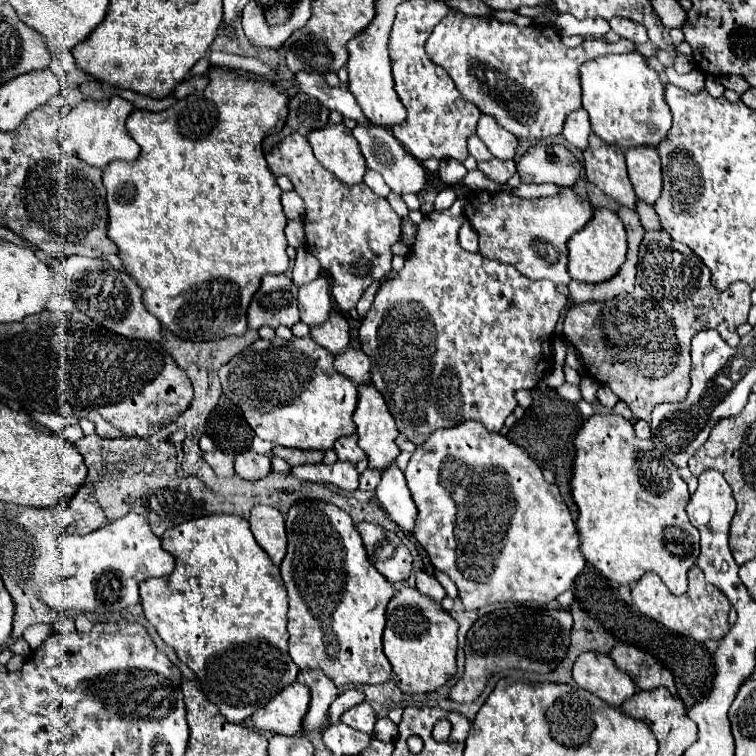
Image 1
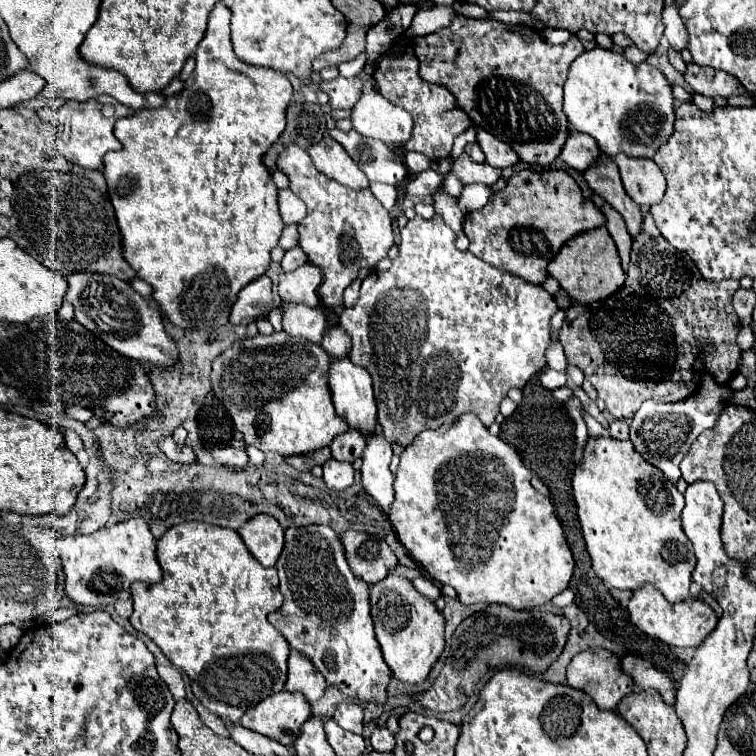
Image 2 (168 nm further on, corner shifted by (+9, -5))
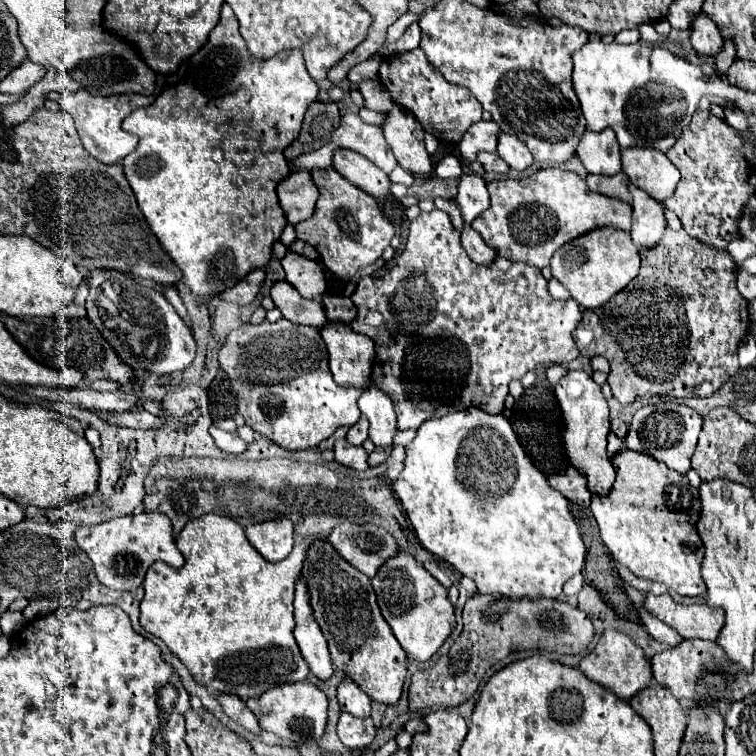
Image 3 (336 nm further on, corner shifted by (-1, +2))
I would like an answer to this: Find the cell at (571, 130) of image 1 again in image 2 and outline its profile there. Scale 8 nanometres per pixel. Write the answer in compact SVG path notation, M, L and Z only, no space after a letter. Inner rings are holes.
M570 131L568 141L560 153L560 159L568 167L576 169L578 173L584 173L586 169L590 169L592 165L598 163L596 159L600 159L600 155L602 155L602 151L600 151L596 139L592 139L588 135L580 135L578 131Z

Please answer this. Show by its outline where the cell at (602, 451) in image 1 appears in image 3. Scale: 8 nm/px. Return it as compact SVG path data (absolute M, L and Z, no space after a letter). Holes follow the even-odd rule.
M634 450L612 456L616 482L608 494L592 494L590 510L612 558L638 578L660 582L680 596L702 596L706 584L700 574L705 548L696 531L700 510L698 490L666 464Z

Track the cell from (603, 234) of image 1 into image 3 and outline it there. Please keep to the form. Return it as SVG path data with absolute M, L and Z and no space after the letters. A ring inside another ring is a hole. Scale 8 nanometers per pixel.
M596 228L594 232L586 232L558 248L552 256L550 266L554 278L560 280L564 288L568 288L572 298L582 308L594 310L636 278L640 256L638 246L632 242L628 232L622 232L620 228Z

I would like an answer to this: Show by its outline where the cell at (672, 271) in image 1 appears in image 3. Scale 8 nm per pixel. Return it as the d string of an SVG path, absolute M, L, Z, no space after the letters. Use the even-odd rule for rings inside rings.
M690 242L690 244L682 244L682 246L656 244L654 248L640 248L640 258L642 258L642 266L640 266L638 276L624 290L620 290L602 310L586 310L584 312L582 322L574 330L574 340L580 348L580 354L586 358L592 358L594 354L602 354L610 362L608 384L610 384L610 376L628 376L628 380L624 378L624 382L632 384L632 398L638 398L638 396L674 396L674 398L712 396L714 392L718 392L718 388L722 388L722 384L726 384L726 380L730 380L730 376L734 376L734 372L738 372L738 346L748 336L748 326L750 326L748 302L736 290L736 264L734 264L732 256L724 250L720 252L720 250L714 250L712 246Z

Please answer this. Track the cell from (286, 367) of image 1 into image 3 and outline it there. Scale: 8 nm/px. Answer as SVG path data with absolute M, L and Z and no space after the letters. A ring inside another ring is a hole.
M268 320L260 326L242 324L232 330L218 352L220 368L228 374L230 386L238 398L238 412L244 416L246 424L260 436L274 440L274 444L286 450L308 450L316 448L322 440L330 438L340 426L352 426L360 418L358 388L342 388L332 380L328 368L328 350L314 326L292 324L290 320L278 320L270 324Z

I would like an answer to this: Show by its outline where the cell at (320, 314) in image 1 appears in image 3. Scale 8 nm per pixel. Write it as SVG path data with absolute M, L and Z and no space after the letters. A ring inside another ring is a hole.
M288 252L282 260L286 280L304 296L320 300L326 294L326 274L318 260L306 258L296 252Z

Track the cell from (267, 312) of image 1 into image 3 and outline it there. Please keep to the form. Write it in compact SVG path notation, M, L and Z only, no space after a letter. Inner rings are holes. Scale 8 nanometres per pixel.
M254 270L246 278L242 278L234 288L226 290L220 298L226 300L226 302L248 306L248 304L252 304L256 300L264 280L266 280L266 270Z

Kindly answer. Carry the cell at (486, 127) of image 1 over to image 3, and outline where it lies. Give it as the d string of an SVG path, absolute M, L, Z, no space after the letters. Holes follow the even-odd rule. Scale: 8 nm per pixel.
M506 132L498 134L498 156L514 170L524 170L534 162L526 144L522 144L514 134Z

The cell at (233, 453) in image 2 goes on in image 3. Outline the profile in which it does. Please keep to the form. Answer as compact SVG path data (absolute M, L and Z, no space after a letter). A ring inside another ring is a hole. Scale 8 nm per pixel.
M212 426L210 428L210 436L214 438L216 446L220 450L224 450L224 452L230 452L230 454L242 454L242 452L246 452L246 442L240 436L236 436L236 434L230 434L230 432L224 432L224 430Z

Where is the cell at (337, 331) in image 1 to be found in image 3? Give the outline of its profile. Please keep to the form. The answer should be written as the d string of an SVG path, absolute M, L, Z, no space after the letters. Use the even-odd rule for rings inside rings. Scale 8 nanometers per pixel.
M276 282L270 290L270 296L286 320L316 328L326 324L326 310L322 308L322 302L302 298L290 282Z

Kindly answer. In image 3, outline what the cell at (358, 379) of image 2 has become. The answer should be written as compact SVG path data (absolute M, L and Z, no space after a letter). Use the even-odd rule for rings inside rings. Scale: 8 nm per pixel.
M326 324L322 338L330 352L330 370L334 382L366 390L372 384L374 342L346 324Z

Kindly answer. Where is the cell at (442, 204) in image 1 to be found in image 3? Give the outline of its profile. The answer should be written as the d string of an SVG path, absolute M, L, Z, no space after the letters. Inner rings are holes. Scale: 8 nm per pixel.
M480 120L478 124L474 124L474 128L470 128L460 142L460 158L464 162L476 162L478 152L496 152L498 132L500 128L492 120Z

